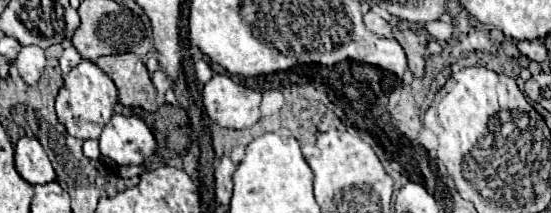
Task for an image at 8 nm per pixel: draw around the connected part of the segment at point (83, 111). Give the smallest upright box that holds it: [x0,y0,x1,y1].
[57,60,117,140]

